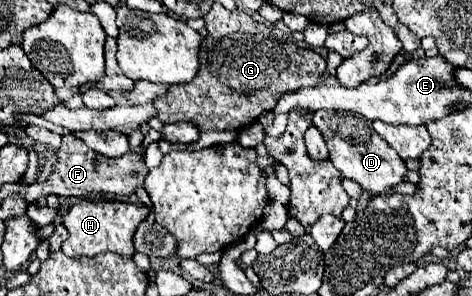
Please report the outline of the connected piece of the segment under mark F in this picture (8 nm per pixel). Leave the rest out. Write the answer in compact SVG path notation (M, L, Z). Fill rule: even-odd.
M64 135L62 137L62 145L58 149L58 163L54 167L54 173L50 175L48 181L44 183L34 183L34 185L26 185L22 195L28 203L34 203L40 197L48 197L50 193L60 195L60 197L82 197L82 199L90 199L92 195L106 195L112 193L116 197L128 197L132 193L136 193L138 187L144 185L144 177L148 175L148 167L144 163L144 155L138 153L126 153L122 157L104 157L100 153L92 153L92 149L88 149L88 145L84 145L84 141L80 141L74 135Z

